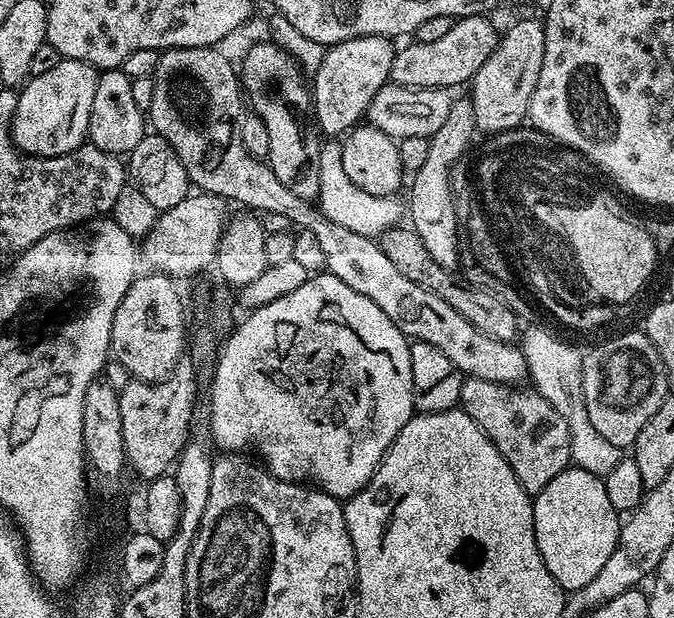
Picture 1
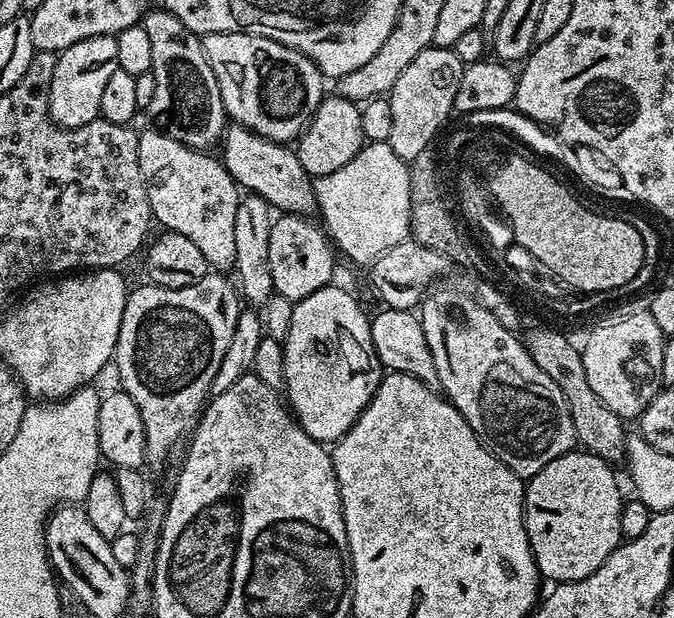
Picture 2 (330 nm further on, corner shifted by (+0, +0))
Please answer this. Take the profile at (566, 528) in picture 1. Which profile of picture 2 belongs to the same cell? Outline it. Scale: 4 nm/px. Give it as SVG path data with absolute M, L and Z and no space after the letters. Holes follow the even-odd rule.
M573 450L554 458L538 474L527 477L524 490L524 525L532 553L536 559L536 568L545 581L563 582L565 580L581 580L602 562L622 542L620 534L620 510L622 495L620 484L612 473L613 465L609 461L598 458L587 450Z

